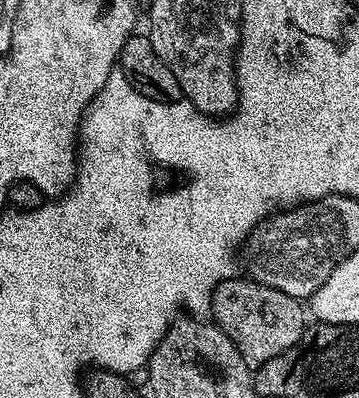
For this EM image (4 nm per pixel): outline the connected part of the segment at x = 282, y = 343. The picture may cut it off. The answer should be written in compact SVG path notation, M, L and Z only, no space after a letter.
M250 278L239 279L223 280L212 290L209 316L233 342L233 346L237 346L246 364L266 364L268 360L277 358L277 354L285 354L285 350L302 338L309 324L309 316L297 298L281 294L281 290Z

